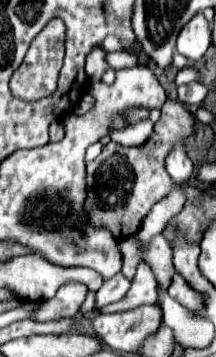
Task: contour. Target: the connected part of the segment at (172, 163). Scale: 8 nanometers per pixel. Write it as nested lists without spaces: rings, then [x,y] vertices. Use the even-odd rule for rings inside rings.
[[[177,142],[171,148],[171,152],[165,158],[165,168],[167,168],[167,174],[171,176],[171,180],[175,182],[175,186],[183,186],[189,182],[189,178],[193,176],[193,164],[185,152],[183,142]]]

